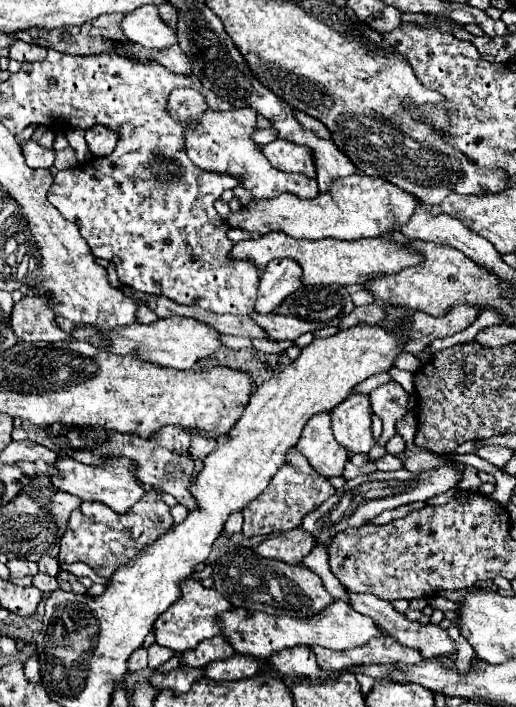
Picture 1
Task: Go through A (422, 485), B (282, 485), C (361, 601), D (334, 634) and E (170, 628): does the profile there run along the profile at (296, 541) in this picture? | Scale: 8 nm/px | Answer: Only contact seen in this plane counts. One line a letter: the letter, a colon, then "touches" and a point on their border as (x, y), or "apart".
A: touches (312, 545)
B: touches (291, 529)
C: apart
D: apart
E: apart

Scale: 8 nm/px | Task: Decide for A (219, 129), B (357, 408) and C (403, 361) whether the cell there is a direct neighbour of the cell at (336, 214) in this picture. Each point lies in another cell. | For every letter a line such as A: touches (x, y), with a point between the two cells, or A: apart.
A: touches (287, 193)
B: apart
C: apart

